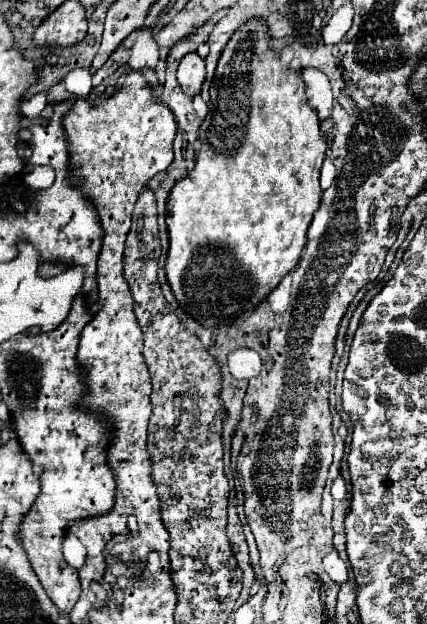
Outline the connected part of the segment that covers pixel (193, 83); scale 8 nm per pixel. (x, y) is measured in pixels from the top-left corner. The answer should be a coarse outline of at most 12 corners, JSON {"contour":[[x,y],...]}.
{"contour":[[197,52],[183,56],[177,80],[187,96],[201,92],[205,62]]}

